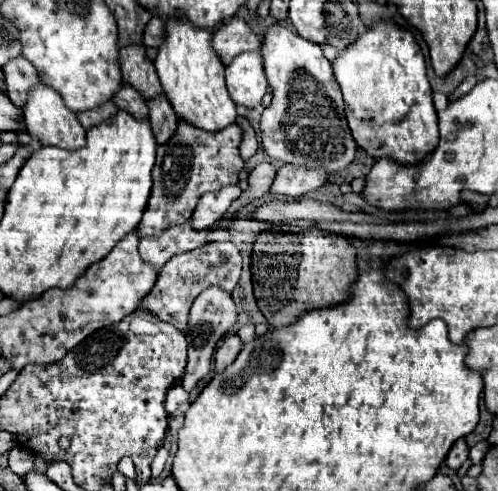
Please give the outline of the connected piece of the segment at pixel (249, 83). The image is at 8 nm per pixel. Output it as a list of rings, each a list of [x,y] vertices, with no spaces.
[[[257,51],[237,55],[227,67],[227,89],[237,105],[257,107],[267,91],[263,57]]]

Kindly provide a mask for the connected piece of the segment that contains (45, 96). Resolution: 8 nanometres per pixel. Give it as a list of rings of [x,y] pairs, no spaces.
[[[37,83],[33,89],[29,89],[27,101],[23,105],[23,119],[29,135],[39,139],[43,145],[55,145],[69,151],[85,145],[85,129],[77,121],[77,115],[63,103],[59,93],[45,83]]]

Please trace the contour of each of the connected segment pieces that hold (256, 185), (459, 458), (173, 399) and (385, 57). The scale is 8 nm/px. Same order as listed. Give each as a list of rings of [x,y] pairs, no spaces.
[[[269,161],[259,163],[259,165],[249,173],[249,179],[247,179],[247,181],[249,181],[249,187],[247,187],[247,191],[243,191],[241,197],[239,197],[237,201],[233,201],[233,205],[229,207],[229,213],[227,213],[227,215],[237,213],[239,207],[245,205],[245,203],[249,203],[249,201],[263,197],[263,195],[271,189],[271,183],[275,181],[275,173],[277,173],[277,171],[275,171],[275,167],[273,167]]]
[[[457,439],[455,445],[451,447],[445,463],[447,463],[451,469],[459,469],[459,467],[467,461],[467,455],[469,455],[469,447],[467,447],[465,439]]]
[[[175,383],[169,391],[167,391],[167,401],[165,401],[165,409],[167,413],[173,413],[181,403],[185,403],[189,399],[189,393],[185,393],[181,383]]]
[[[391,19],[377,21],[333,61],[335,79],[341,85],[345,117],[355,143],[371,157],[391,157],[399,163],[417,163],[439,141],[437,111],[431,99],[425,57],[411,31]]]

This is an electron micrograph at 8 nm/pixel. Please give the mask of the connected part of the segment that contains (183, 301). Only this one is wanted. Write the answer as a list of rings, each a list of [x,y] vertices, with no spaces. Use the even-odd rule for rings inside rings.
[[[231,241],[205,243],[197,249],[191,249],[177,257],[171,257],[161,267],[157,285],[153,287],[149,297],[145,297],[145,301],[139,307],[153,311],[153,315],[157,315],[161,321],[171,323],[183,331],[187,325],[187,315],[189,315],[193,299],[209,285],[221,285],[225,291],[231,293],[239,281],[239,275],[241,275],[241,253],[235,247],[235,243],[231,243]]]

